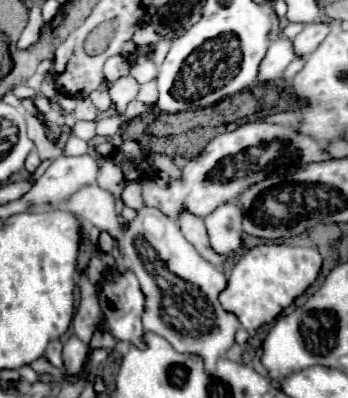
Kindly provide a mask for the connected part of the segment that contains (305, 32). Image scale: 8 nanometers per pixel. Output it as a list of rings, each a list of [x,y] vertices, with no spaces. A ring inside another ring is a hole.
[[[316,21],[316,23],[308,23],[294,39],[294,51],[296,55],[300,57],[306,57],[310,55],[324,39],[326,35],[330,33],[332,25],[330,23],[324,23],[324,21]]]

